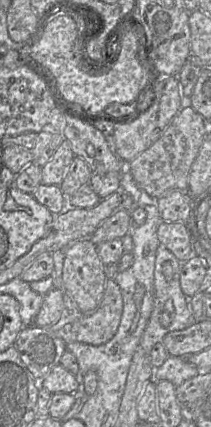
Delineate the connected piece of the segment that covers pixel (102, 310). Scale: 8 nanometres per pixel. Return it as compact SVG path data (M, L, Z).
M108 278L105 284L104 294L98 307L92 312L80 311L73 301L65 296L64 307L60 318L49 327L44 327L61 338L66 344L80 342L89 345L102 345L107 343L116 334L123 312L123 298L120 287L112 279Z

